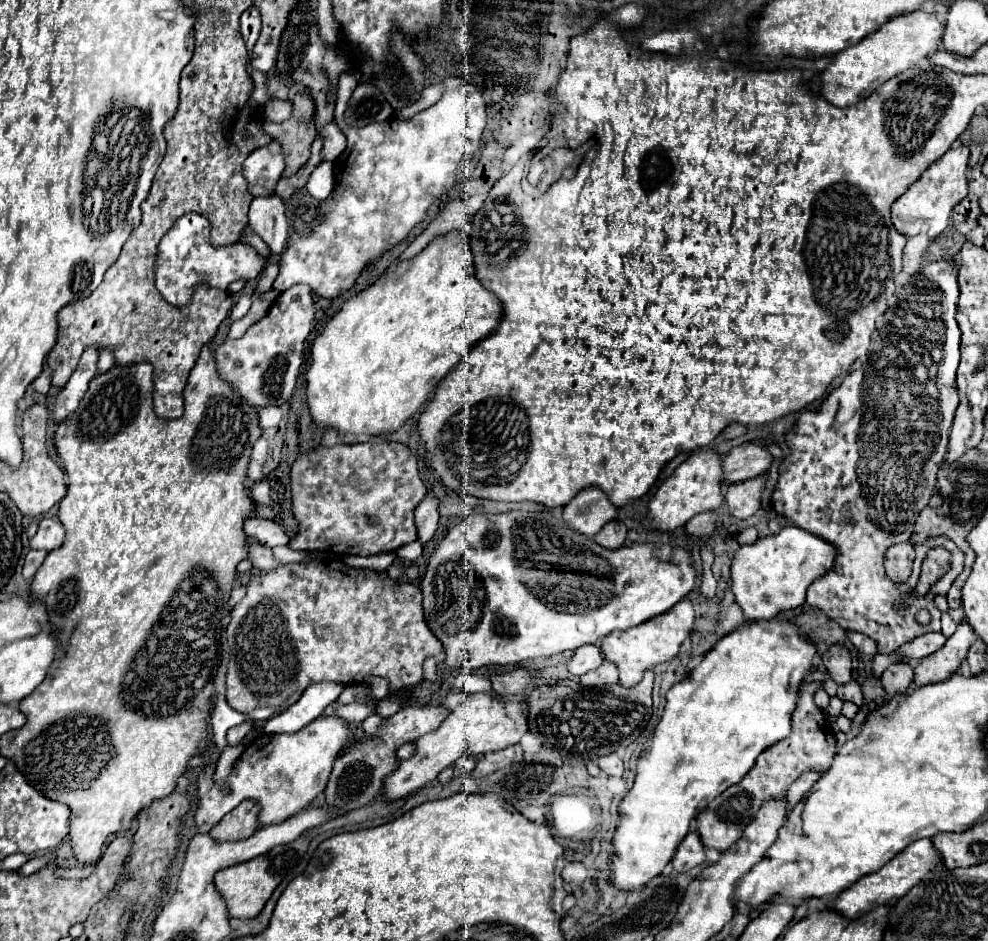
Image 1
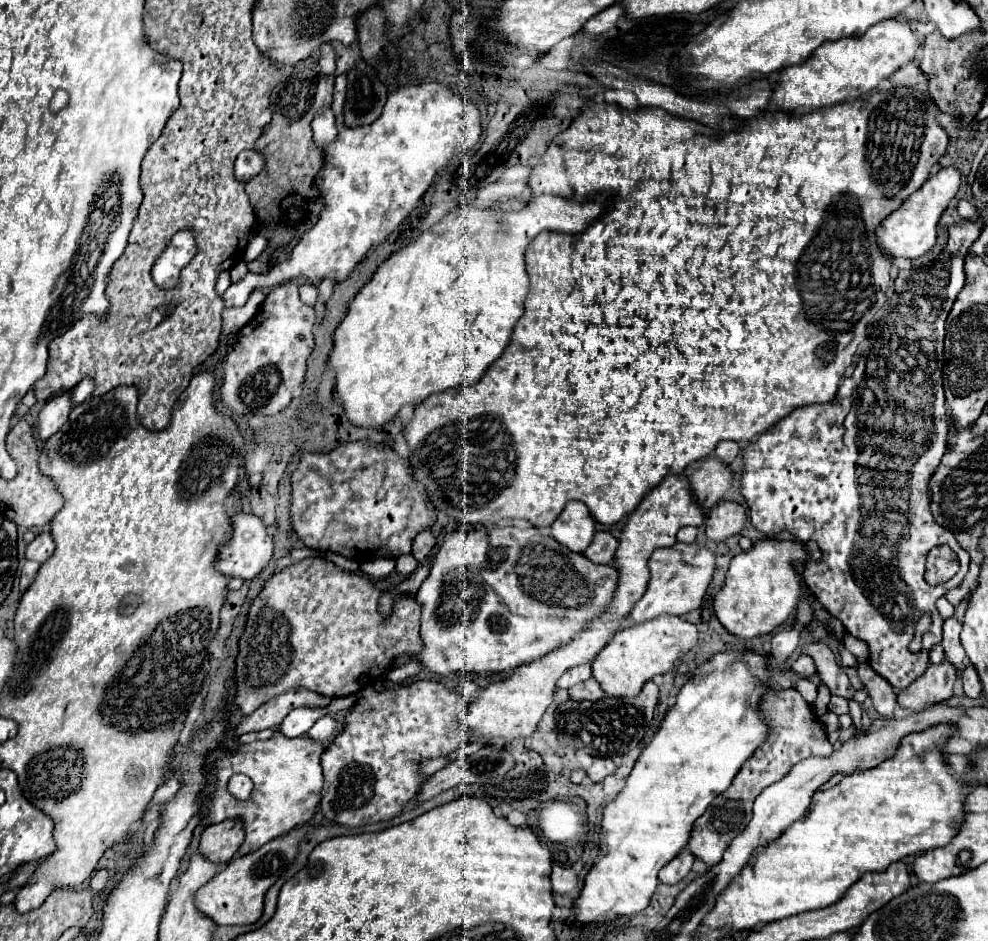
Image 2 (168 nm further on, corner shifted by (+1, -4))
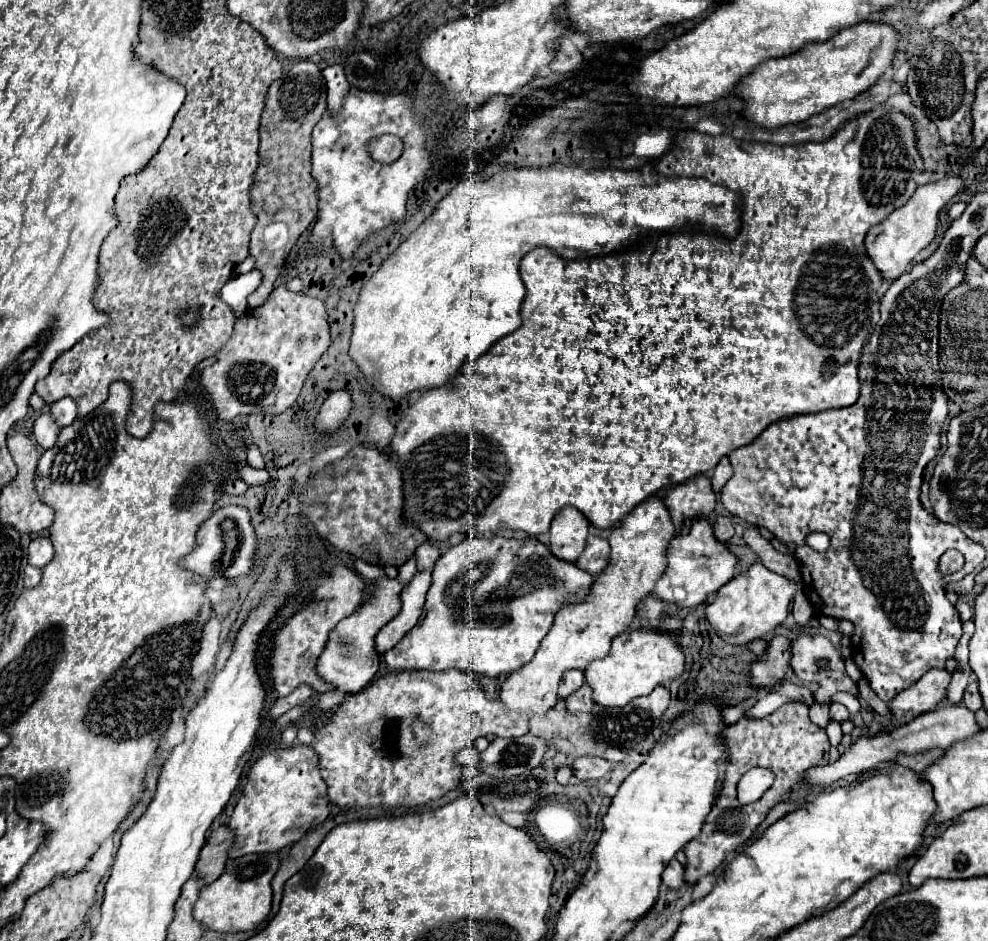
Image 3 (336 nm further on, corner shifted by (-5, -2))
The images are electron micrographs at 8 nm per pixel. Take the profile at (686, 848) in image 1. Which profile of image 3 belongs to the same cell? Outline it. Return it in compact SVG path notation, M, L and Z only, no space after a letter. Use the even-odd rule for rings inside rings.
M671 859L671 863L665 867L665 871L663 871L663 875L661 875L661 879L663 879L663 883L669 887L669 889L677 889L677 887L681 887L685 881L683 881L683 865L677 861L677 859Z

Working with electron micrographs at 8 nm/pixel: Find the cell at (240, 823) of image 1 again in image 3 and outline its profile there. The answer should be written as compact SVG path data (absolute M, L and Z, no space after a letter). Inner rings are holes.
M219 827L209 833L207 843L201 849L195 873L203 879L205 885L213 883L223 871L227 863L227 851L233 843L233 833L227 827Z

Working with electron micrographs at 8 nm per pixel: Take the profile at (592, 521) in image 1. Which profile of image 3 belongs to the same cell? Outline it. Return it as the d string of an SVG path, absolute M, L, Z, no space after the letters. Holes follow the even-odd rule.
M563 507L555 515L549 533L549 549L553 557L573 563L583 551L583 543L589 533L589 523L583 519L581 511L575 511L575 507Z

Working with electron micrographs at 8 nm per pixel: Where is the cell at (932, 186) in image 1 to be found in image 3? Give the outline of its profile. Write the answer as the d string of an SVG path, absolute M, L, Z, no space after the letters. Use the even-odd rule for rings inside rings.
M945 177L937 183L917 187L917 191L903 207L895 209L885 221L867 231L865 249L875 269L881 273L883 281L895 281L899 275L903 275L903 271L909 267L909 261L933 241L937 229L937 215L941 207L945 207L953 199L953 195L961 191L961 187L963 181L959 177Z

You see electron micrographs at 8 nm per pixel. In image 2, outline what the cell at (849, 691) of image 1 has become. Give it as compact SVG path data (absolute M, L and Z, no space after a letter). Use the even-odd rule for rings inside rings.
M833 695L833 697L831 697L831 701L829 701L829 711L837 713L837 715L849 713L849 701L847 701L847 699L843 699L843 697Z

